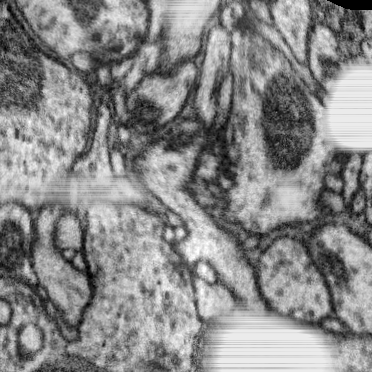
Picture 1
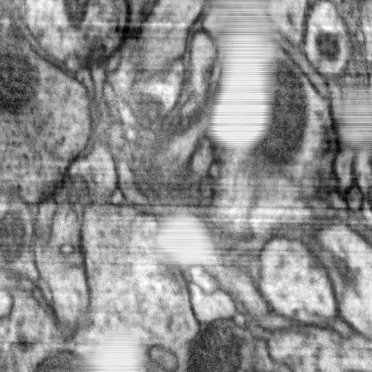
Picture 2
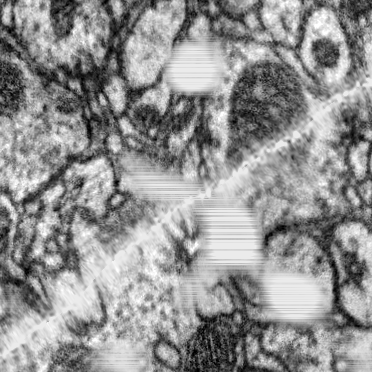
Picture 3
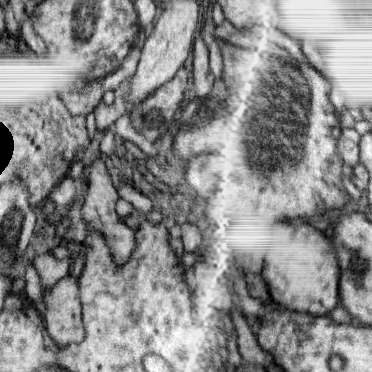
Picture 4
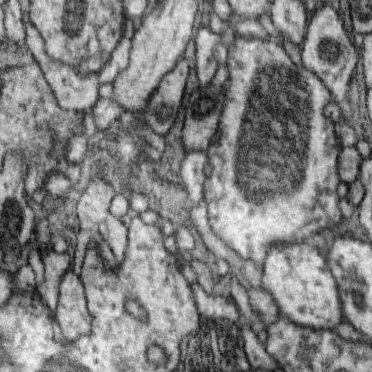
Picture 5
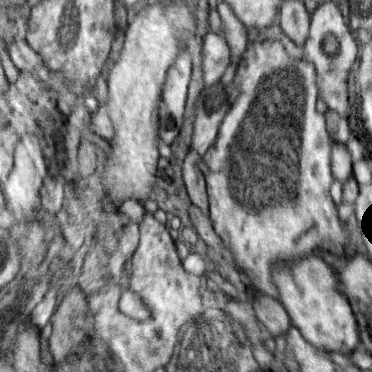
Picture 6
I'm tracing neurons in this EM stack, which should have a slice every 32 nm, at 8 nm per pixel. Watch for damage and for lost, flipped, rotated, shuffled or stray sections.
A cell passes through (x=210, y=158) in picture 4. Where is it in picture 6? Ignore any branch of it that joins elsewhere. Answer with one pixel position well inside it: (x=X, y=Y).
(x=193, y=178)

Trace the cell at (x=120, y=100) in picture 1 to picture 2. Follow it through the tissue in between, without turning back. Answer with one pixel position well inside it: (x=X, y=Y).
(x=126, y=116)

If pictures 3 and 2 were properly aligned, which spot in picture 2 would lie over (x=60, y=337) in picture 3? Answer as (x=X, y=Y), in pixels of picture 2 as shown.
(x=47, y=345)

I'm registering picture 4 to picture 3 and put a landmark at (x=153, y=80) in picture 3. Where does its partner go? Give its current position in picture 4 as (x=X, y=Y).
(x=165, y=79)

